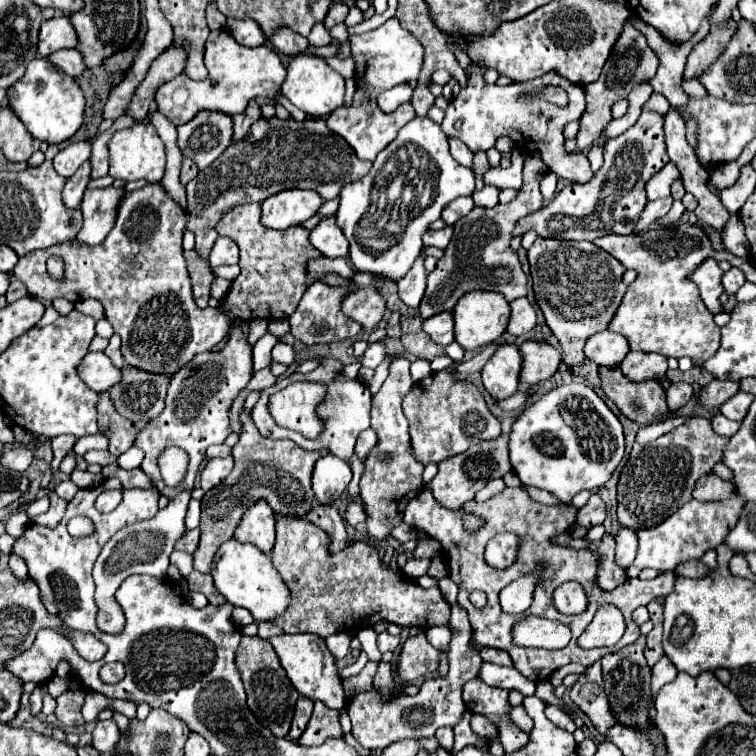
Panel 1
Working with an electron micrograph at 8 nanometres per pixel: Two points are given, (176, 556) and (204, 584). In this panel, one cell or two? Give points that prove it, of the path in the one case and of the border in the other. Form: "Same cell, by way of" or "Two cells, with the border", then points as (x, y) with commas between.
Two cells, with the border (184, 578), (188, 577), (194, 569)

